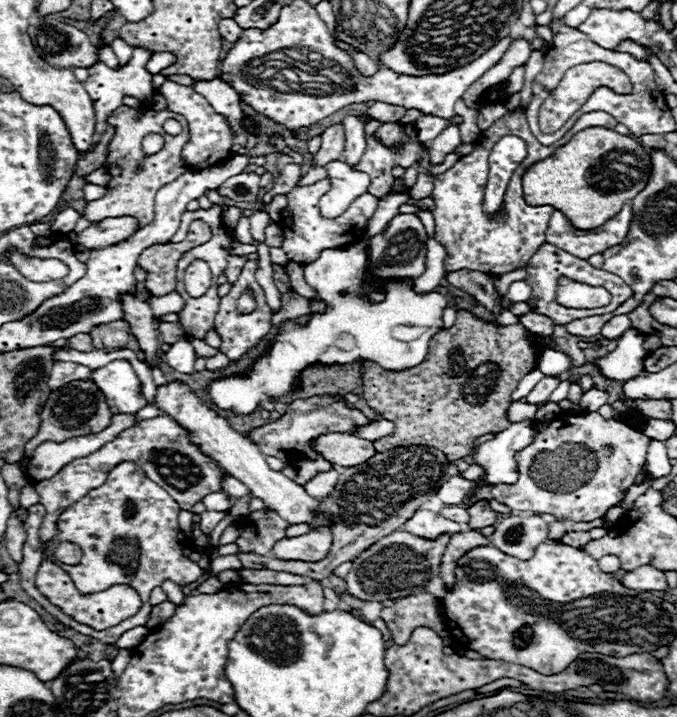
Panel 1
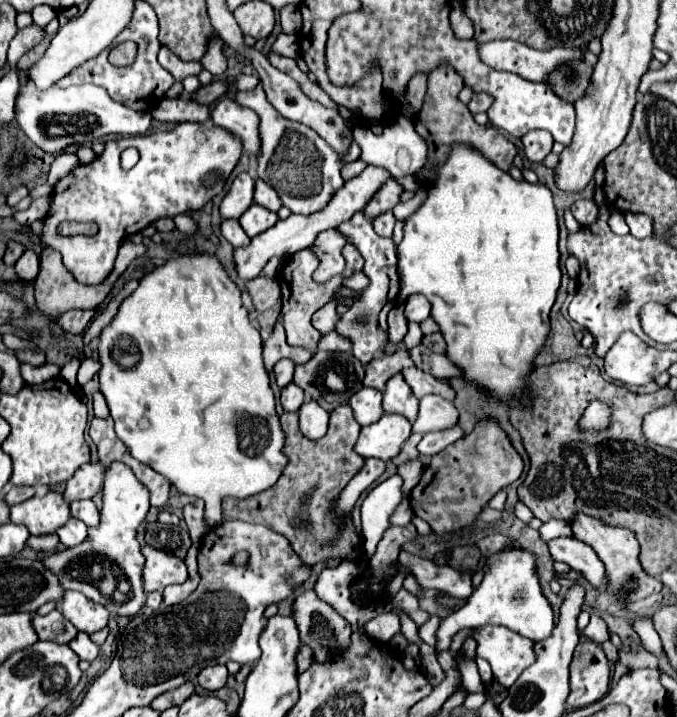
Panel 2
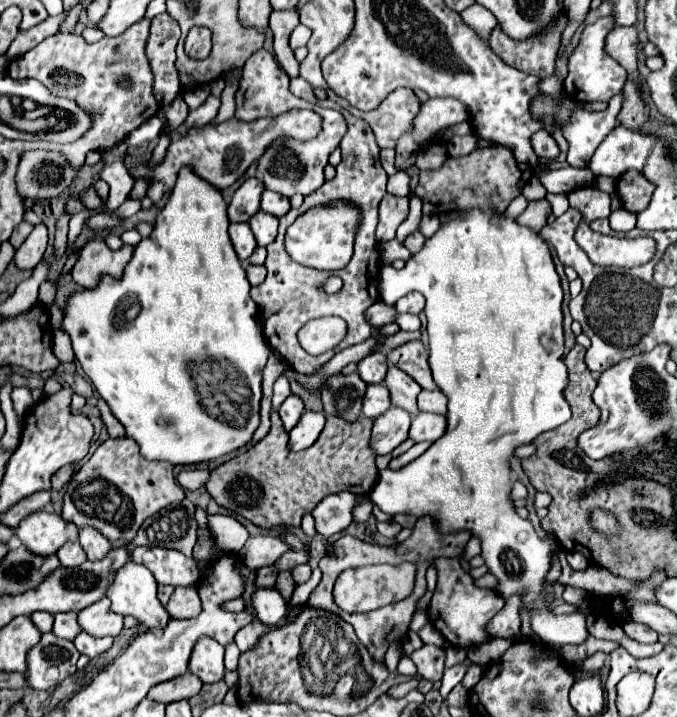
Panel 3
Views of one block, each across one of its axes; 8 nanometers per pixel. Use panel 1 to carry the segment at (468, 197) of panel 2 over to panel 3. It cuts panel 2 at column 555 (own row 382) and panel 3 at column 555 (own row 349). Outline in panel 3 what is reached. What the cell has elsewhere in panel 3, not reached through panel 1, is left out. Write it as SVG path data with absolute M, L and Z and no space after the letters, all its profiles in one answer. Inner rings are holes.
M478 208L474 210L466 210L458 220L452 220L444 226L440 226L440 230L426 240L424 248L414 254L406 266L402 270L396 270L391 265L384 265L380 271L380 280L378 285L378 291L380 299L386 304L396 304L398 300L406 296L408 292L412 290L418 290L424 294L426 298L426 316L428 316L428 336L430 336L430 368L432 368L432 374L434 374L434 382L438 384L438 388L446 394L448 398L448 414L446 414L446 420L448 420L448 426L446 426L446 432L440 440L436 440L422 456L418 456L414 462L410 462L408 466L400 468L400 470L382 470L378 474L378 480L374 484L374 488L370 490L370 498L374 504L380 506L382 512L390 514L390 516L396 516L396 514L410 514L410 516L432 516L436 520L436 528L440 528L440 532L458 532L460 528L468 528L468 532L472 532L472 536L480 538L482 540L482 556L484 556L484 562L486 566L490 568L490 572L500 580L498 584L498 592L508 598L510 594L518 592L518 590L526 590L526 598L524 598L524 604L522 608L528 608L532 610L532 630L546 642L546 644L556 644L556 646L566 646L566 644L582 644L586 642L586 638L590 636L588 634L588 628L586 628L586 614L584 612L572 612L572 614L564 614L564 616L554 616L546 606L540 606L536 608L534 606L534 600L538 598L540 590L542 590L542 584L544 584L544 576L550 568L550 560L552 560L552 554L556 554L558 546L556 542L552 540L542 540L536 536L532 524L524 518L520 518L516 514L516 506L514 506L514 500L510 498L510 490L512 490L512 468L510 468L510 458L514 456L516 448L524 446L524 444L532 444L536 440L536 436L548 432L548 430L554 430L558 428L560 424L564 424L568 418L570 418L570 406L564 398L564 390L568 386L568 368L564 364L564 334L562 334L562 310L560 310L560 304L562 304L562 288L560 288L560 276L556 274L556 268L554 268L554 262L552 262L552 256L550 256L550 250L548 250L548 244L544 240L540 240L540 236L536 232L532 232L530 228L524 228L524 226L518 226L516 220L512 218L504 218L502 214L498 212L482 212Z

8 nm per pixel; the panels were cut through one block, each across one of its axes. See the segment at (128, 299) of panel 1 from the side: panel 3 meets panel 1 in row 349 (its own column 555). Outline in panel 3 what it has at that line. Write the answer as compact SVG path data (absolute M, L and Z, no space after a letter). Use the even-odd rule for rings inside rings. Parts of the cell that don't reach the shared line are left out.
M538 130L538 132L532 136L532 146L534 146L534 152L536 152L540 158L554 160L554 158L558 158L558 154L560 154L560 148L558 148L556 140L554 140L546 130Z

